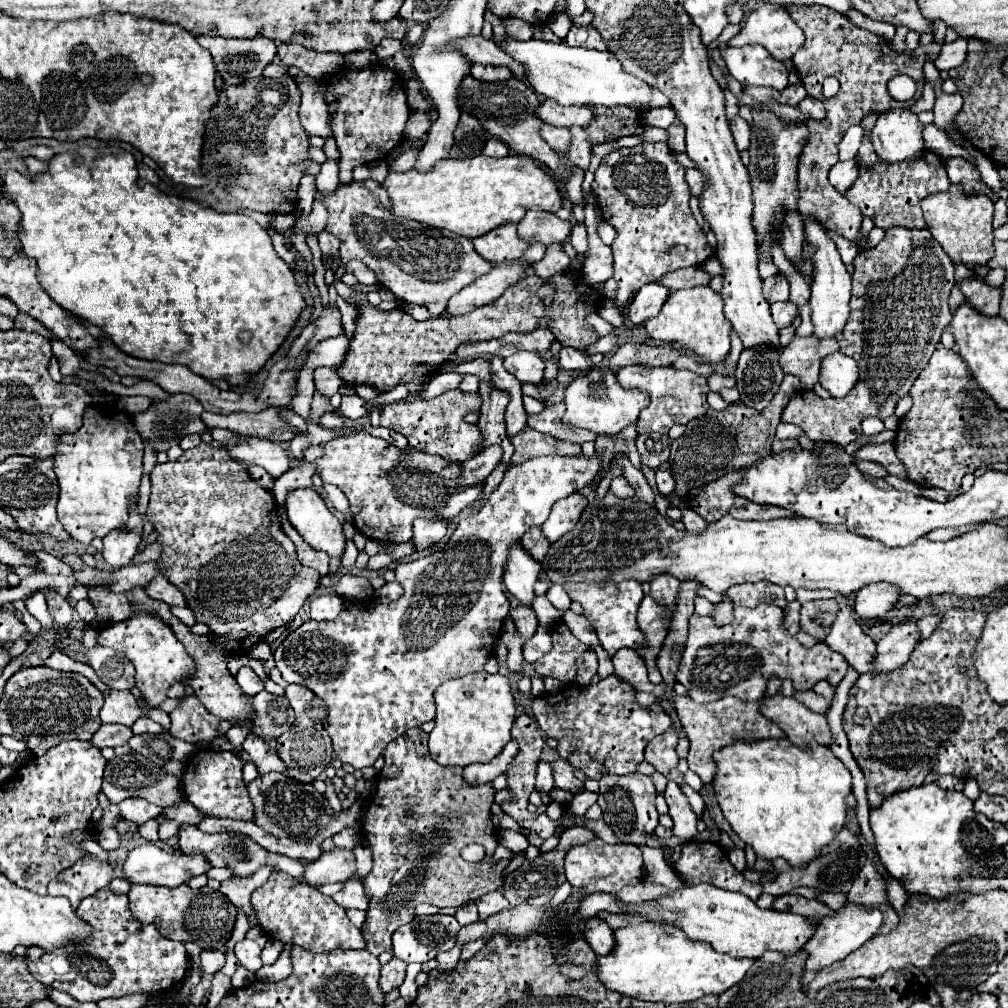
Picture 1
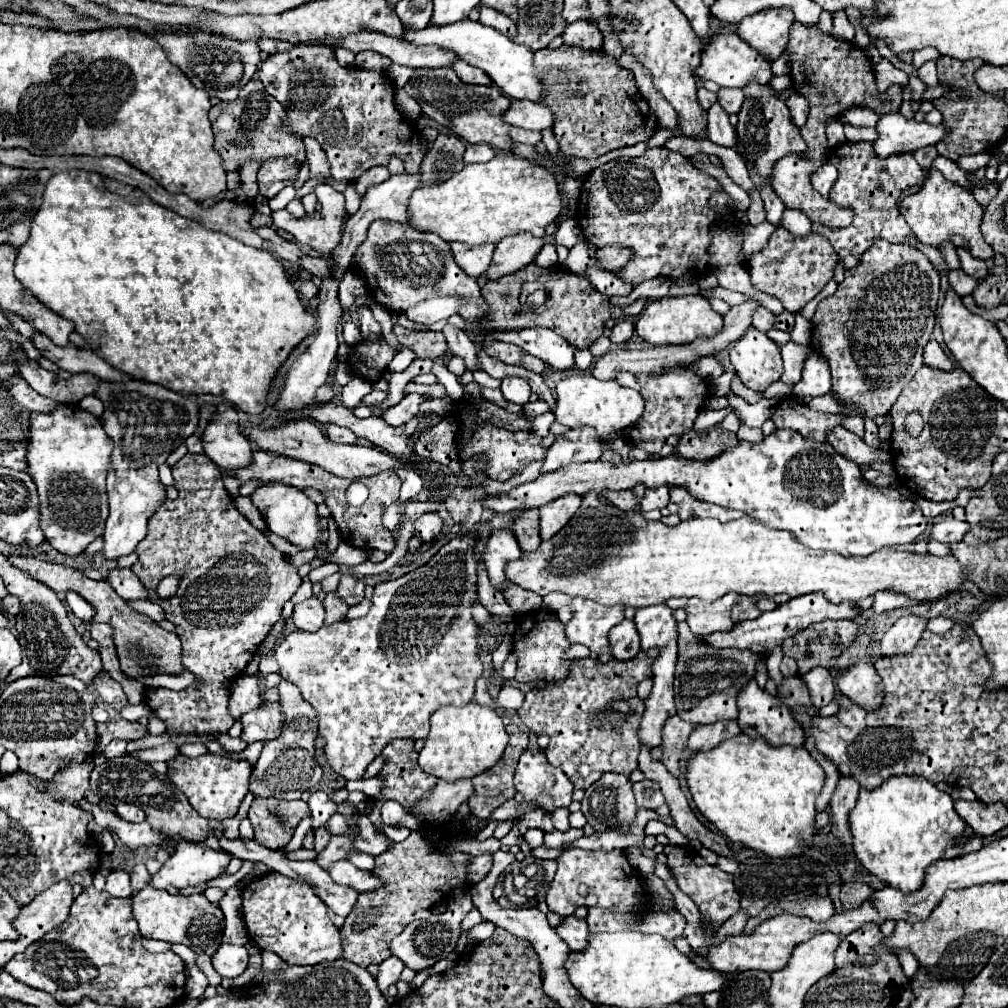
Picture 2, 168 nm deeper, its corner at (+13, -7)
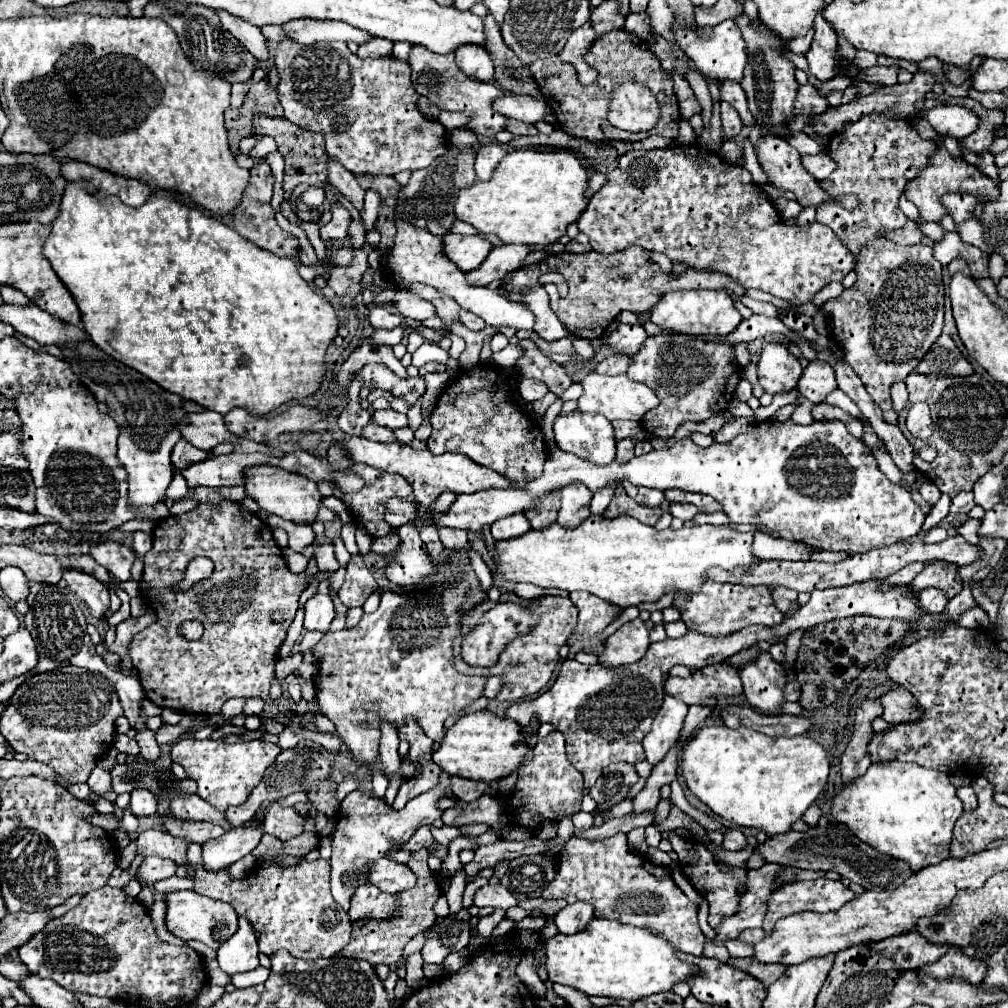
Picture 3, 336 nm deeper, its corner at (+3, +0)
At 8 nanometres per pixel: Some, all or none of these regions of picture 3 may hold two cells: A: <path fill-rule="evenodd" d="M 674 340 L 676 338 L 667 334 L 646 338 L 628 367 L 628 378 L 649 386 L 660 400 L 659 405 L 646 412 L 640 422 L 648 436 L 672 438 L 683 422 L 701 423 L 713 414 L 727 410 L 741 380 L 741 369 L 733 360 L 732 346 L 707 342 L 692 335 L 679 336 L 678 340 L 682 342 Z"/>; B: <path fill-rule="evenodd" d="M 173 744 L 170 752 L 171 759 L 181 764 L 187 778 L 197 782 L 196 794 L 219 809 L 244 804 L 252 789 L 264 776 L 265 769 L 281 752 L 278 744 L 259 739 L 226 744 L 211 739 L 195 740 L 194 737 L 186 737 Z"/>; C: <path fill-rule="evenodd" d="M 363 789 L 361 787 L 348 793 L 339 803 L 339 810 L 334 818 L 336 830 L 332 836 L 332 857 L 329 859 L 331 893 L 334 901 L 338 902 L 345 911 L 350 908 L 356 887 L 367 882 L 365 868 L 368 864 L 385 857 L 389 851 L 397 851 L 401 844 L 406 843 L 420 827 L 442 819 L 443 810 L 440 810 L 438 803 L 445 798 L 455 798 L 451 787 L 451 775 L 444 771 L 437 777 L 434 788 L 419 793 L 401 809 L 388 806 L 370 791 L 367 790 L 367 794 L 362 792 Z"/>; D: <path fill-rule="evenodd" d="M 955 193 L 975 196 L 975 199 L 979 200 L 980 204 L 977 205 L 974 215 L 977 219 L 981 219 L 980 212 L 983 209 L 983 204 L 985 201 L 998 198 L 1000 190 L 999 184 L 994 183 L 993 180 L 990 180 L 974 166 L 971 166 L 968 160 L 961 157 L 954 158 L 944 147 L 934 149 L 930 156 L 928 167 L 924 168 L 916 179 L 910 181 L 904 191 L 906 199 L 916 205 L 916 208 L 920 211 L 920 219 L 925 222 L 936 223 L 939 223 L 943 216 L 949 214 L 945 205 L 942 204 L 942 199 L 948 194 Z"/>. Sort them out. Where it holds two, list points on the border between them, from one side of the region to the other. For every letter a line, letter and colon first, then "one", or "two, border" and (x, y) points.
A: one
B: one
C: one
D: one

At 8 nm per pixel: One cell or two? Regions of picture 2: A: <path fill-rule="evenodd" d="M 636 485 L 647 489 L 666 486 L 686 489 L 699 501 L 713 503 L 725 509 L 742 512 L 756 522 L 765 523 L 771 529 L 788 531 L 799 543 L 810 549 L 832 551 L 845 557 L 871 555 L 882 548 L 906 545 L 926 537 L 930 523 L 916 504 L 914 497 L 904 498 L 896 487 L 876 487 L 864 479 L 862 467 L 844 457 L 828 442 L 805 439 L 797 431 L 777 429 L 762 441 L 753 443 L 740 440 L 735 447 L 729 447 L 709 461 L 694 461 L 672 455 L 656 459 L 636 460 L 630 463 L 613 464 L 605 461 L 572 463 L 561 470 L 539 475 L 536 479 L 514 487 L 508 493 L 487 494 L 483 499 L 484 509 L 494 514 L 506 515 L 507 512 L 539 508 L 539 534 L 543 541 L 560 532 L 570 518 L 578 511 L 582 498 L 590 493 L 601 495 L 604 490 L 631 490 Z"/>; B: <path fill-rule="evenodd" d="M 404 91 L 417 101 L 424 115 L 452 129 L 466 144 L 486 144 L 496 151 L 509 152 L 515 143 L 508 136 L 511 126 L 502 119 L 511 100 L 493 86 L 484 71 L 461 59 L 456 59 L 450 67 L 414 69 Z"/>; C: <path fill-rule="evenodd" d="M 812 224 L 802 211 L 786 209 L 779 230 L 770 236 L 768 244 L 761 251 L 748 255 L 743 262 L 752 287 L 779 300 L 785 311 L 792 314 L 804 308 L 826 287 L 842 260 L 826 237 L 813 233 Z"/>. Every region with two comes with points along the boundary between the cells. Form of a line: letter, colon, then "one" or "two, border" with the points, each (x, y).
A: two, border (582, 497), (575, 492), (568, 492), (538, 507)
B: two, border (451, 65), (451, 69), (463, 82), (492, 85)
C: two, border (780, 227), (800, 236), (813, 233)

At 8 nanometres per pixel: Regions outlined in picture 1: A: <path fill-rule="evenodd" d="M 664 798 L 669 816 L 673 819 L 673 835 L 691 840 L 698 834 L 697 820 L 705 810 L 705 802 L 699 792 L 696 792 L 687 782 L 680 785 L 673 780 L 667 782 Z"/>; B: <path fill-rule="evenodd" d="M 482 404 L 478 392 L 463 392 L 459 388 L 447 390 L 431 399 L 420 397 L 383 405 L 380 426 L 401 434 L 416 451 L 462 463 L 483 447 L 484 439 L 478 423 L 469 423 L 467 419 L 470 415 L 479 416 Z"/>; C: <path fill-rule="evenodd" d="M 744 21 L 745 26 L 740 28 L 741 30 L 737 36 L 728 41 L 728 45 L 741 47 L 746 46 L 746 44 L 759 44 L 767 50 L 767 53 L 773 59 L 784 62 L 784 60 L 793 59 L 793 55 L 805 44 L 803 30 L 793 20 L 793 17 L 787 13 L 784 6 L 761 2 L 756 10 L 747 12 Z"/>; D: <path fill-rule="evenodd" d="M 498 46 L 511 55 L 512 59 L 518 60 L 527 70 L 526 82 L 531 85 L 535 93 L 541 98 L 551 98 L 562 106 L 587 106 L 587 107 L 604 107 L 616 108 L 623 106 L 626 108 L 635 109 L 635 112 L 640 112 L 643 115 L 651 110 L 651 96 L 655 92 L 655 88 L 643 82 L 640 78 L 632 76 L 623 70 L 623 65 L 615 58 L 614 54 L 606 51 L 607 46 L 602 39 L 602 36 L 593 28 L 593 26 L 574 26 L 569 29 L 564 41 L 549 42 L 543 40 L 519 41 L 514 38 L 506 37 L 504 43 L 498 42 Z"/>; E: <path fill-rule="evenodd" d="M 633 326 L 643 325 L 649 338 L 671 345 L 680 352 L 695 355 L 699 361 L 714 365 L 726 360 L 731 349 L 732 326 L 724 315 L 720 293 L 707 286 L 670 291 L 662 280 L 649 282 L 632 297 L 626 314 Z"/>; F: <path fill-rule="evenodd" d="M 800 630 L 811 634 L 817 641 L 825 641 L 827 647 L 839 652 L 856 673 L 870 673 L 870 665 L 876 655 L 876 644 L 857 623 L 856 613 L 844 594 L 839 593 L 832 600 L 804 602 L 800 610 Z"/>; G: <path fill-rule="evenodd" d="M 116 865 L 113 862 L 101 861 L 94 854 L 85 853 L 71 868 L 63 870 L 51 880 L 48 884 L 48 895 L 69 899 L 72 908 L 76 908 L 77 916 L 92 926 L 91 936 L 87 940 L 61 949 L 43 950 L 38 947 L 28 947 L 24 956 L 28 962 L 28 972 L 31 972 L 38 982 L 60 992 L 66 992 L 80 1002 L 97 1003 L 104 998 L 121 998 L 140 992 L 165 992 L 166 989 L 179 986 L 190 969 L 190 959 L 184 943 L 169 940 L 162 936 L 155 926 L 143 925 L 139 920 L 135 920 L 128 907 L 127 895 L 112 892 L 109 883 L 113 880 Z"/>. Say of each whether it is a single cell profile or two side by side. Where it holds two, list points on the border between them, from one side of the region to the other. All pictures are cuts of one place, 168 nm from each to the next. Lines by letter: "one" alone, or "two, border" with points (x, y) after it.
A: two, border (680, 785), (680, 790), (687, 799), (690, 808), (698, 817)
B: one
C: one
D: two, border (563, 41), (571, 46), (584, 46), (605, 51)
E: two, border (670, 291), (658, 312), (654, 316), (648, 317), (641, 324)
F: two, border (834, 598), (837, 604), (837, 611), (834, 615), (834, 620), (826, 631), (824, 640)
G: two, border (108, 887), (102, 887), (88, 895), (76, 909)

